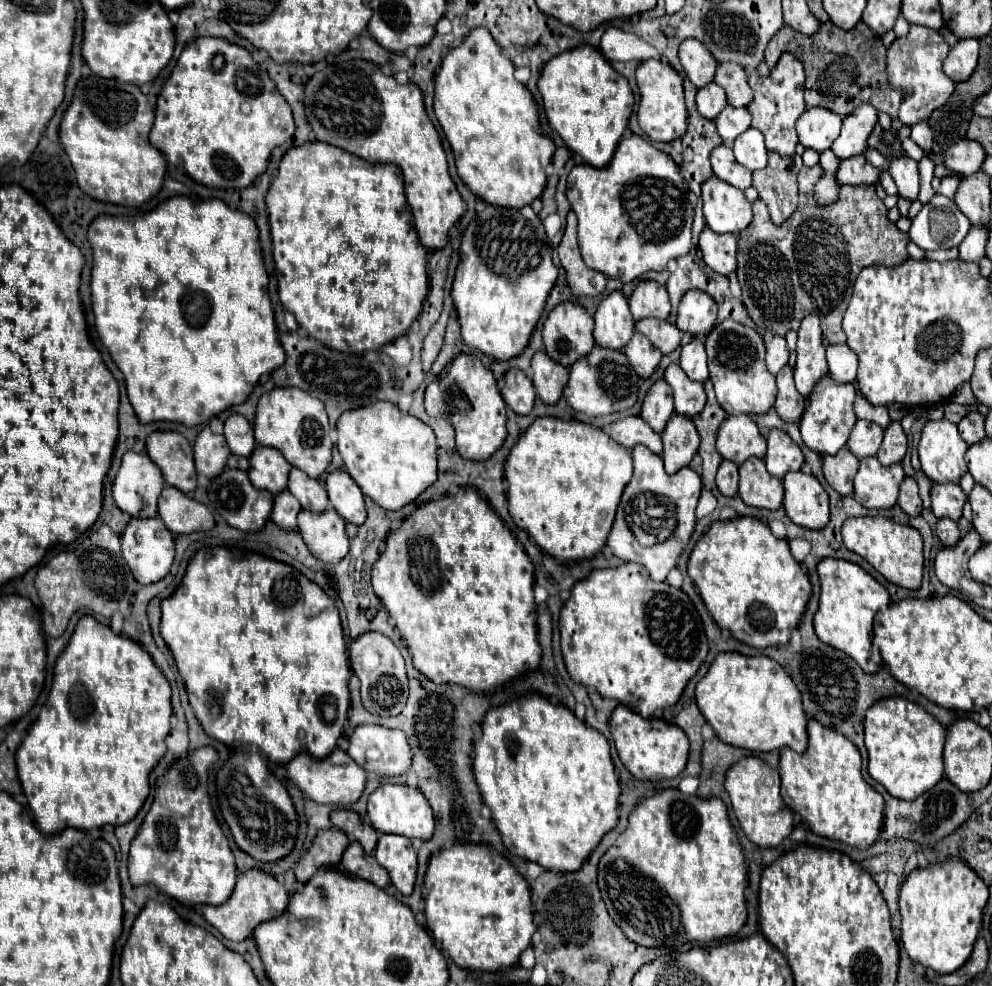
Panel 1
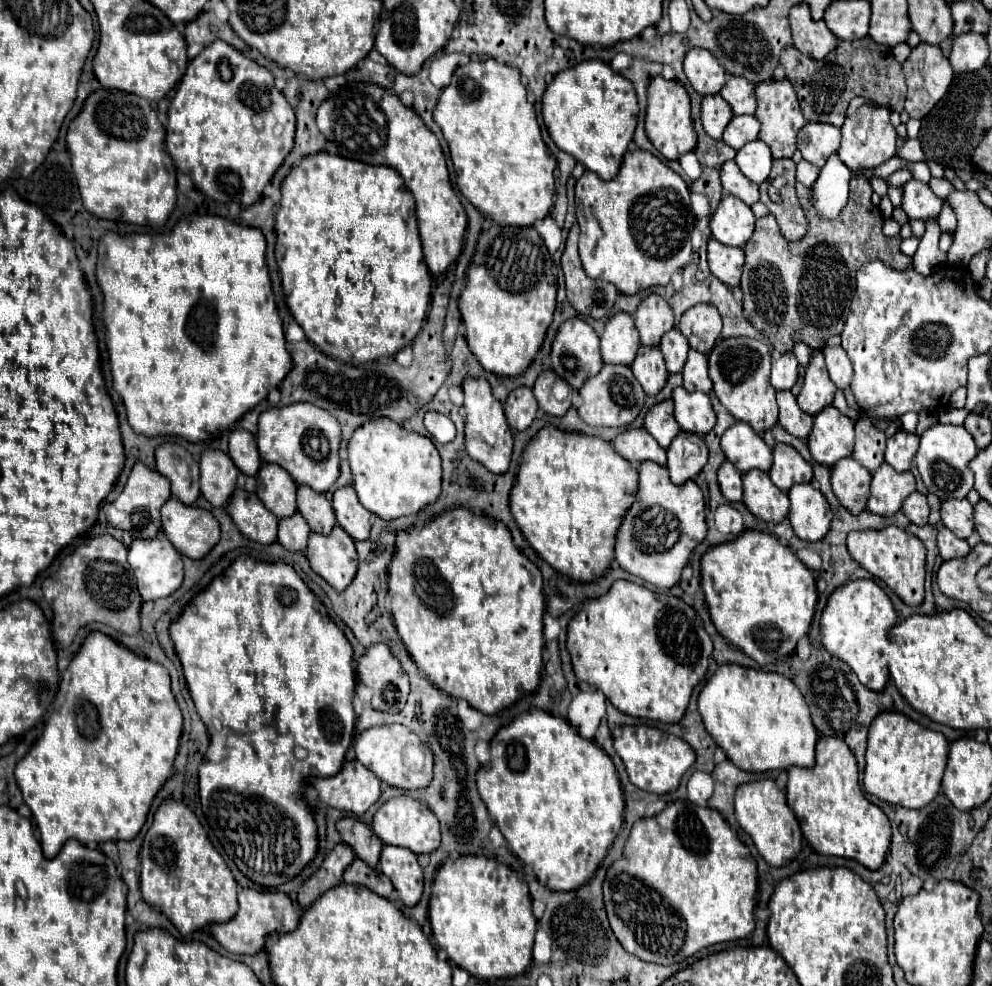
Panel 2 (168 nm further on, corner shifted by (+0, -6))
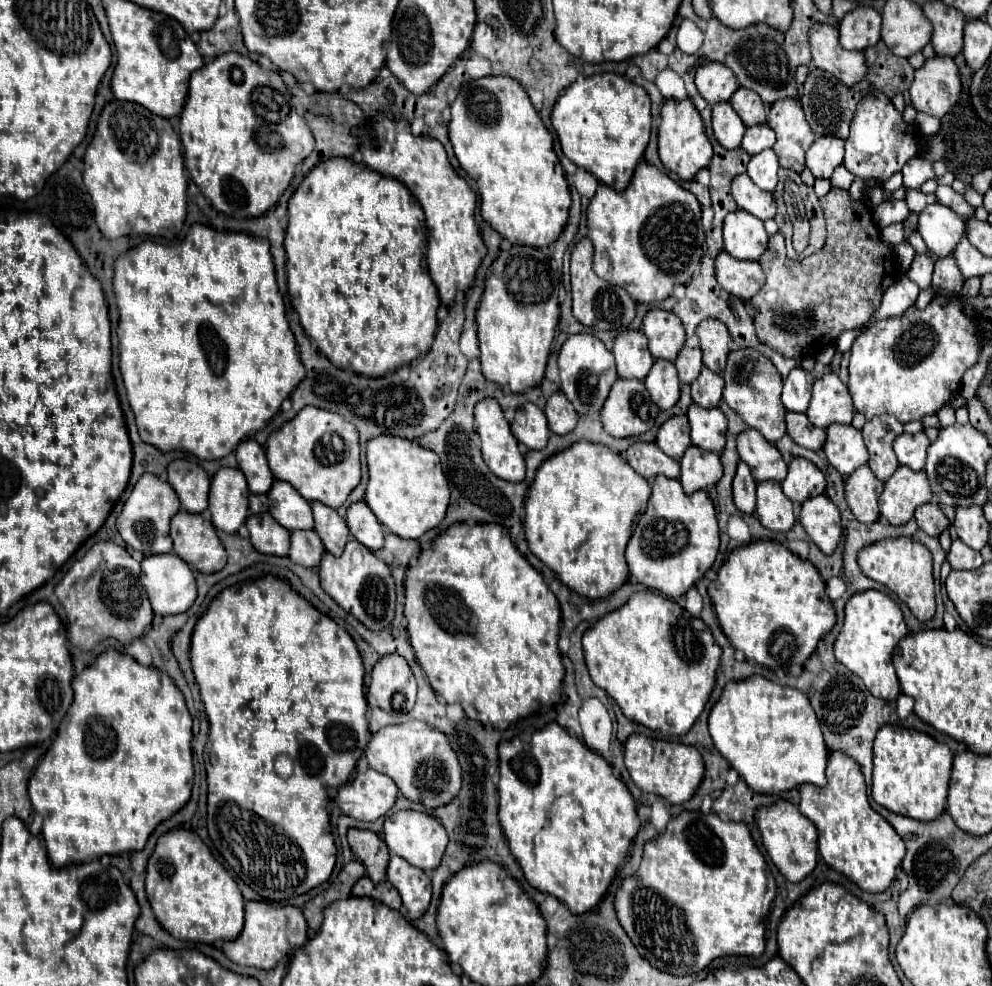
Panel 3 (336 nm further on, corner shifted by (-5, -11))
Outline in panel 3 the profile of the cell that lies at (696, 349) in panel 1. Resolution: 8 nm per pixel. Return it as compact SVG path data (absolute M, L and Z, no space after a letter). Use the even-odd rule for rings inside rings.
M704 366L700 376L692 382L692 400L704 408L714 408L722 400L722 388L722 376Z

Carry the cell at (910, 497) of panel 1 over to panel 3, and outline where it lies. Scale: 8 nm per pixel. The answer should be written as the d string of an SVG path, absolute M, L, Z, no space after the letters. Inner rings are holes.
M922 504L916 508L914 518L918 526L928 534L928 536L940 536L940 532L950 524L940 506L936 504Z

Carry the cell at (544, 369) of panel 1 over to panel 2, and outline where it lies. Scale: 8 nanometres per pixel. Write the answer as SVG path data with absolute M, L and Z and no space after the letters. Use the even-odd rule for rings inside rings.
M543 371L533 387L535 399L539 403L539 409L543 409L547 415L555 415L555 417L563 417L567 413L567 409L571 407L571 401L557 401L551 387L555 383L557 375L553 371Z

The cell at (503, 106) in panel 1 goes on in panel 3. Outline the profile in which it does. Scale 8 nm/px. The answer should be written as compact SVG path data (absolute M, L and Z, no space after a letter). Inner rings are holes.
M486 76L480 80L466 82L456 100L450 106L452 116L448 122L450 142L454 146L456 158L462 170L476 182L480 194L482 218L512 244L526 244L534 248L550 246L562 232L568 220L570 190L552 146L552 136L542 124L538 112L534 110L526 90L508 76Z

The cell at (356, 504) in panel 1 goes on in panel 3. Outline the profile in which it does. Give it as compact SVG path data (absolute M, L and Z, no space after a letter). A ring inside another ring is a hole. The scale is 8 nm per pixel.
M354 502L348 506L346 512L346 524L350 528L350 534L362 542L370 550L378 550L384 544L384 530L382 524L376 520L372 510L366 506L366 502Z

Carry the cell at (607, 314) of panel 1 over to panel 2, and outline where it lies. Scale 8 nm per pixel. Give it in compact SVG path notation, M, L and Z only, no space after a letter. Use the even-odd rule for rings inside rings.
M617 313L607 321L601 335L601 355L605 363L631 365L639 345L639 335L629 313Z

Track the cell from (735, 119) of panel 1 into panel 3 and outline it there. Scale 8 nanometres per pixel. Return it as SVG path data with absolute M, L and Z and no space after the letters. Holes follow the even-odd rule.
M756 124L746 128L744 138L742 138L742 150L746 150L748 154L758 154L766 148L772 148L776 140L776 134L772 128L768 128L766 124Z

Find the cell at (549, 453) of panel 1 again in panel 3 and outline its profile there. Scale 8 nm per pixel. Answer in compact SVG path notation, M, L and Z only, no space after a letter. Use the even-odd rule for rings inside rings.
M580 440L566 450L552 454L536 470L534 482L524 500L524 534L528 548L546 566L550 566L550 570L556 572L556 576L576 594L592 600L606 598L628 580L628 564L624 558L624 550L634 526L646 510L650 494L652 488L646 478L638 476L626 464L626 460L614 454L608 446Z

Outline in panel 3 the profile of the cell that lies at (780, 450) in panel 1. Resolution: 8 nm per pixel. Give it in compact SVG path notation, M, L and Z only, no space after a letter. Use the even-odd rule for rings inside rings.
M792 458L792 462L788 464L788 476L782 482L782 490L792 502L800 504L808 496L824 494L824 488L826 480L816 464L806 458Z

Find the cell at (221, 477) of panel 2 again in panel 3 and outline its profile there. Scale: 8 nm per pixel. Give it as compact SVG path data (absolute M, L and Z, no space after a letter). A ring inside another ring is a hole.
M220 468L210 482L212 522L222 532L236 532L248 516L248 484L238 468Z

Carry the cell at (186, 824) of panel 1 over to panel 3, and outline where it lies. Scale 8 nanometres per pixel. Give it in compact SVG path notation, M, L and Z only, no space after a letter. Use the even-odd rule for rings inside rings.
M172 830L158 838L158 844L146 866L146 896L150 900L156 920L178 940L212 944L216 940L234 940L234 936L242 932L244 898L238 884L234 882L230 872L212 856L202 838L190 830Z

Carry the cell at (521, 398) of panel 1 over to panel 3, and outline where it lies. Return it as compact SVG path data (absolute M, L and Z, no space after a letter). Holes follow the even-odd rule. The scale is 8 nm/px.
M524 402L512 420L512 434L524 448L542 450L550 438L550 428L544 412L536 404Z

